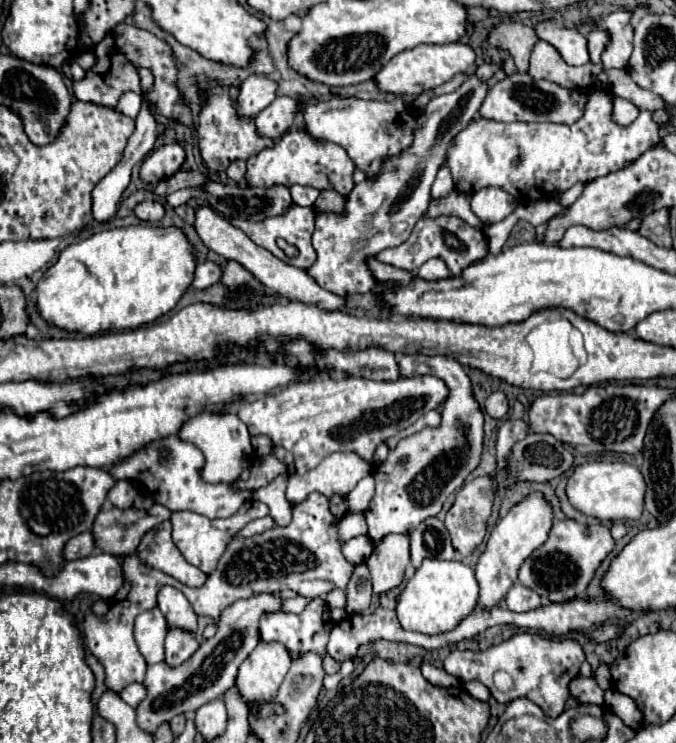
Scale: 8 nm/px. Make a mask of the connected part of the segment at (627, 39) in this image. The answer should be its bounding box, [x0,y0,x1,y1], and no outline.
[594,10,634,68]

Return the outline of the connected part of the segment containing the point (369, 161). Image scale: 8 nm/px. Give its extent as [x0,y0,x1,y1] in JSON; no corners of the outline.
[300,98,416,178]

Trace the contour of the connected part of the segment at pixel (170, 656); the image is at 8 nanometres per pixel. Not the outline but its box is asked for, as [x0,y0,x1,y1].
[164,630,198,666]

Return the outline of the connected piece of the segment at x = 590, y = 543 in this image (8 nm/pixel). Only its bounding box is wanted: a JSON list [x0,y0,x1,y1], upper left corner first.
[518,520,616,602]

